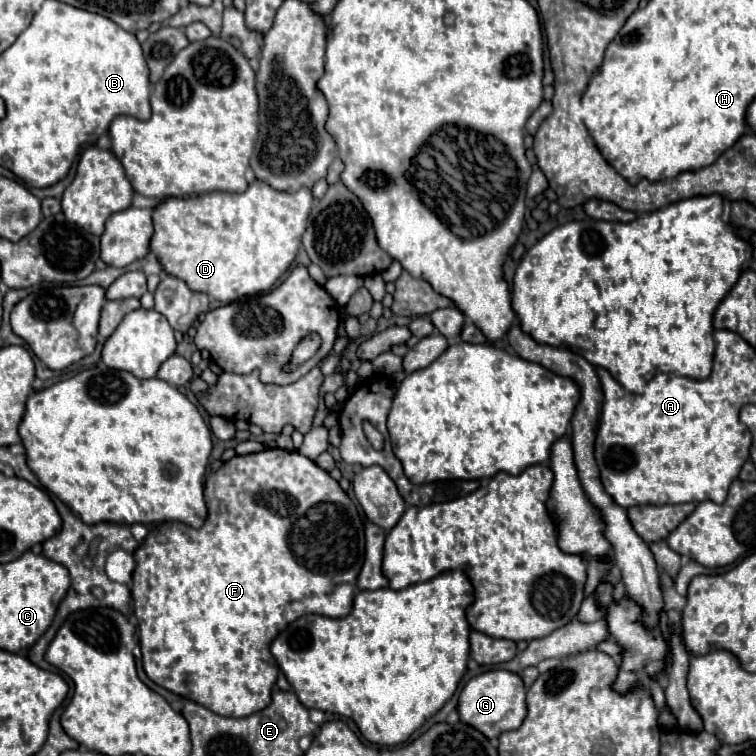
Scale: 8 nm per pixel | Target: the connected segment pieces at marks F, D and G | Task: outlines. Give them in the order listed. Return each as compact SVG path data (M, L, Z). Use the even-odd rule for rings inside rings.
M264 449L260 453L236 455L226 461L216 473L212 473L204 483L204 501L208 505L208 519L200 529L192 527L164 527L160 523L154 527L148 537L134 551L136 569L132 575L132 599L134 599L134 615L140 625L140 649L142 649L142 667L146 675L160 687L188 697L204 705L206 709L224 715L224 717L246 717L262 711L270 705L270 691L278 677L278 663L270 653L270 643L274 637L296 617L302 615L324 615L324 617L346 617L352 611L354 585L360 573L360 565L364 561L364 527L352 499L340 489L338 481L334 481L324 469L320 469L314 461L300 455L298 451L286 449Z
M256 179L244 193L202 193L196 197L166 197L152 211L154 235L150 251L156 253L162 269L168 275L180 277L192 291L208 293L222 303L232 303L238 297L266 293L294 263L300 249L300 239L306 229L306 219L312 207L310 189L284 193Z
M506 669L486 671L476 677L472 677L458 699L458 715L460 721L466 725L472 725L478 729L484 737L494 739L504 731L518 729L526 717L526 701L524 701L526 689L522 685L522 679L516 673L510 673Z

